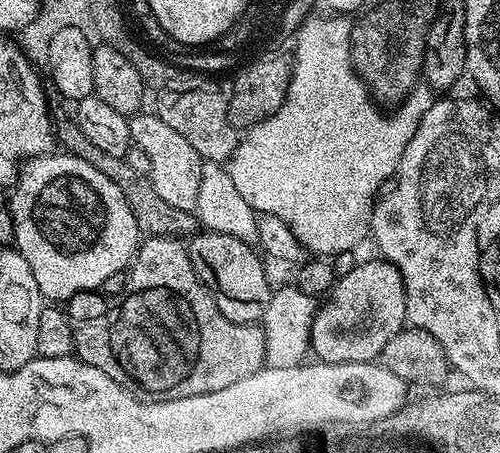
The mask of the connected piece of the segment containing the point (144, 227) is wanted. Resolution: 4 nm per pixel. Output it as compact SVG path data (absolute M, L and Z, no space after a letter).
M58 121L55 126L55 138L64 153L82 158L87 164L94 165L119 186L119 192L123 192L123 200L127 200L137 221L138 231L142 235L185 240L198 233L199 221L196 213L171 208L171 204L167 204L167 200L163 200L163 196L159 196L159 192L155 192L152 182L146 175L135 172L135 168L131 168L131 164L124 157L111 156L111 152L103 152L103 148L95 148L95 144L91 144L91 140L87 140L87 136L83 136L76 121Z

